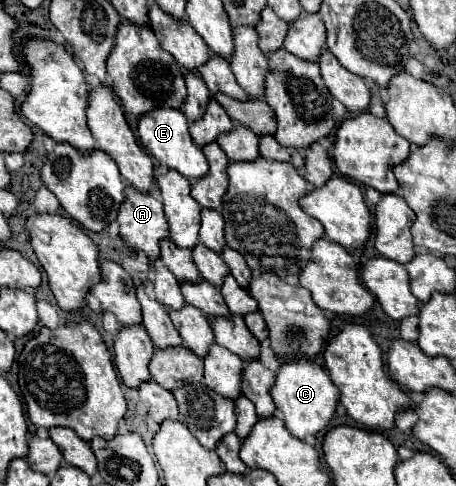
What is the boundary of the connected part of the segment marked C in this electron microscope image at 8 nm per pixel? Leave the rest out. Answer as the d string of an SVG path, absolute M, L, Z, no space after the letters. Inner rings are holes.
M301 358L301 360L289 360L279 366L275 384L271 386L271 396L273 396L277 412L283 418L287 430L295 438L305 438L307 434L315 436L329 424L329 420L335 414L339 390L331 382L325 368L321 368L319 364L315 364L311 360Z

